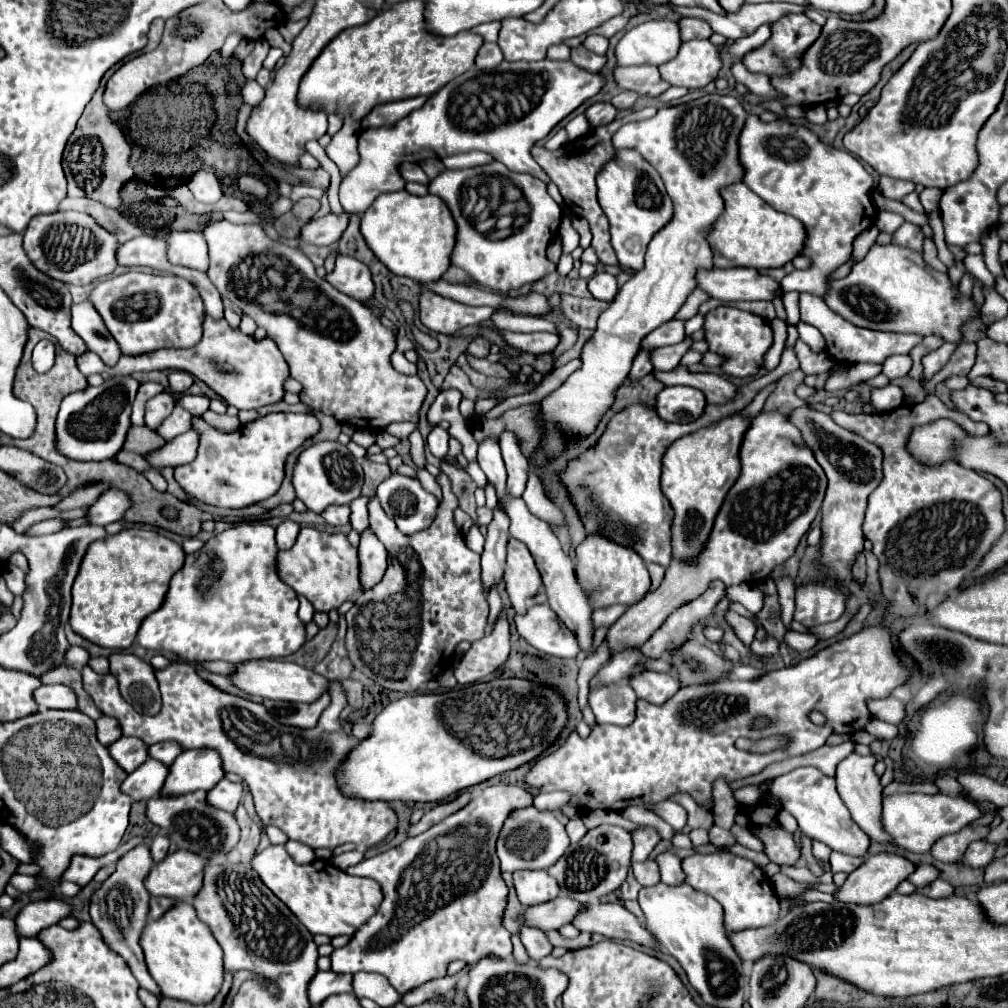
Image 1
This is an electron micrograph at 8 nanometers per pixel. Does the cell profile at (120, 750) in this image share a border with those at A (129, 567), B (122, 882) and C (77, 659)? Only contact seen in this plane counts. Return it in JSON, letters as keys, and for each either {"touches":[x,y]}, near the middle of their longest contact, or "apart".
{"A":"apart","B":"apart","C":"apart"}

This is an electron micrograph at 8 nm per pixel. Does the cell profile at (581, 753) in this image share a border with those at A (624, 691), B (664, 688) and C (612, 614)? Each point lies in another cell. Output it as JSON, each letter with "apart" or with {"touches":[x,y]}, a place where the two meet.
{"A":{"touches":[622,726]},"B":{"touches":[656,703]},"C":"apart"}

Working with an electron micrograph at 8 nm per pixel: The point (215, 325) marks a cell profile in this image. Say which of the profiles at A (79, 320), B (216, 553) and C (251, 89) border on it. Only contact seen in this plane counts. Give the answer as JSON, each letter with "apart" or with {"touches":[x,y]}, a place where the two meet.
{"A":{"touches":[103,361]},"B":"apart","C":"apart"}

